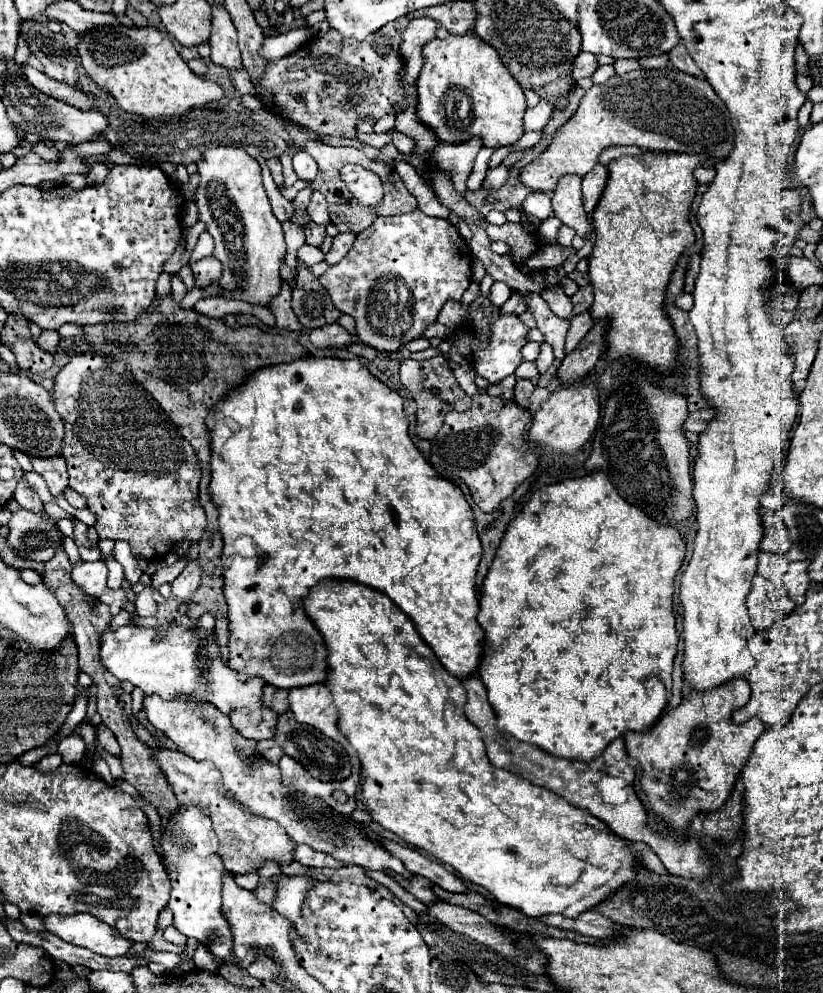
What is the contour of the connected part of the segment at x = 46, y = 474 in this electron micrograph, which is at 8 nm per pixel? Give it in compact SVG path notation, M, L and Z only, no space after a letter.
M51 456L51 460L41 460L41 458L31 458L33 470L41 474L51 490L53 496L63 494L67 486L67 468L63 456Z

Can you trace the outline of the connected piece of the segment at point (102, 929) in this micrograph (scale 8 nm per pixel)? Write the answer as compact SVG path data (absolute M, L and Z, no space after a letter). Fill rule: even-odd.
M49 914L43 920L45 928L51 934L101 956L109 958L125 956L135 946L133 940L123 940L123 936L115 932L115 928L107 926L105 922L97 920L91 914L71 914L71 916Z

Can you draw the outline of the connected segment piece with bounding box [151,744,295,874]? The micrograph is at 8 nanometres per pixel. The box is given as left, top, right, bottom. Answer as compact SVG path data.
M163 744L151 750L155 752L155 762L163 770L167 784L173 788L179 804L191 804L211 818L213 832L219 838L219 856L229 872L253 872L259 870L265 860L275 860L277 864L287 864L293 860L295 842L287 836L287 832L279 824L275 824L275 820L255 816L241 804L227 798L219 788L221 774L213 768L211 762L199 762L179 750L169 750Z

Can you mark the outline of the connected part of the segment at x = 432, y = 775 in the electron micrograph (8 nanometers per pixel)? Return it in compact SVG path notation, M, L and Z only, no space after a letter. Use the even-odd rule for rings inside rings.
M329 578L329 580L323 580L309 590L309 594L303 598L303 610L311 618L315 628L321 632L325 648L327 648L327 678L323 684L333 696L333 704L337 708L339 730L349 740L349 744L357 750L357 756L361 762L359 794L363 796L367 812L373 818L373 822L381 824L385 830L395 832L403 842L417 846L417 848L429 852L431 856L435 856L437 860L449 864L465 880L489 890L489 894L497 902L511 906L511 908L515 908L531 918L539 918L543 914L563 914L567 918L575 918L577 914L581 914L581 912L593 908L595 904L599 904L601 900L605 900L621 884L633 880L635 864L639 862L637 854L633 854L617 836L609 834L607 826L599 818L591 816L587 810L579 810L579 808L571 806L561 796L557 796L549 790L543 790L543 788L531 784L529 780L515 776L505 768L497 768L489 762L487 752L485 752L485 744L483 744L483 734L479 732L477 726L473 726L467 720L467 716L463 712L465 692L463 692L463 686L459 684L461 680L451 676L443 668L443 664L437 660L431 646L419 636L419 632L417 632L415 624L409 620L409 616L401 608L397 608L383 592L369 588L365 584L353 582L353 580Z

